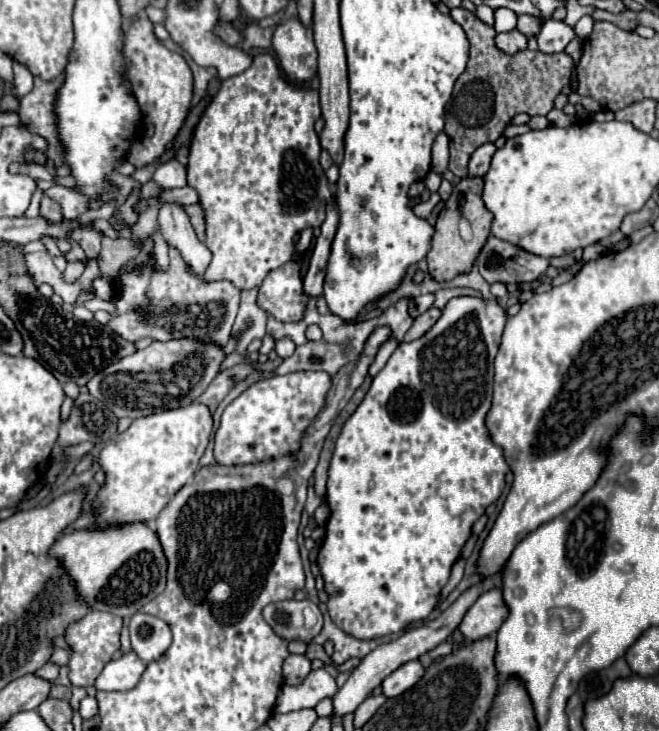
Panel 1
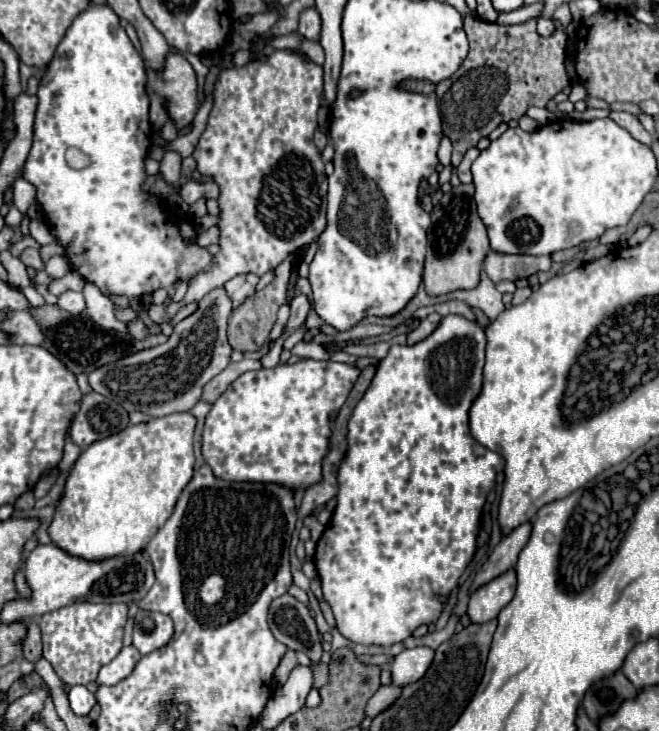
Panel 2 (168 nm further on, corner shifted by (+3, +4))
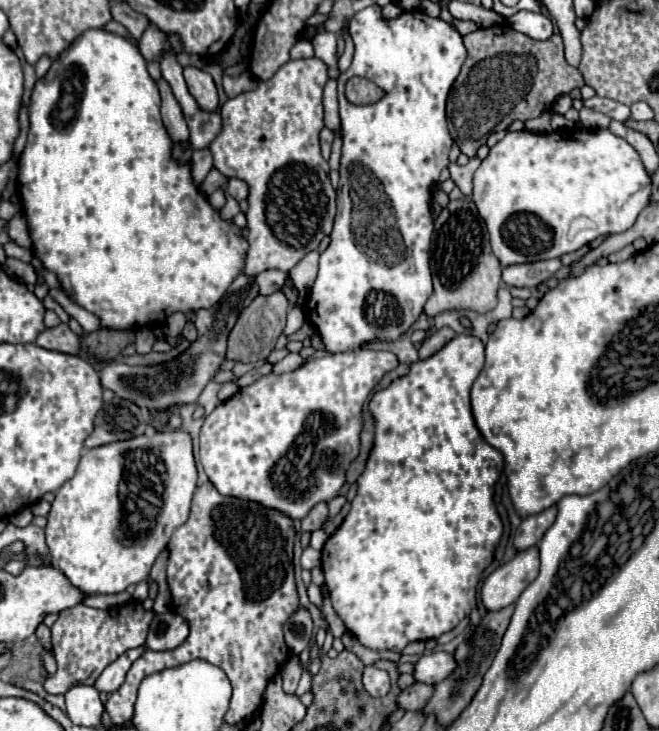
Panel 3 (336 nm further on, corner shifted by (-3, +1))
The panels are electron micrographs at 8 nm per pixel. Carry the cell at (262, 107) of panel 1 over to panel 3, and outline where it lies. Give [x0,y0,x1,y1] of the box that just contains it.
[210,57,336,275]

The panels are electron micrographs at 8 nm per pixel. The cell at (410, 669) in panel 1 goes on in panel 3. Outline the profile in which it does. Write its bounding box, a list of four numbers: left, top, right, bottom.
[414,651,456,685]

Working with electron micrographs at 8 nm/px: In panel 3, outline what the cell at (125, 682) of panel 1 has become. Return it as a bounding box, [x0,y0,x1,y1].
[94,647,144,693]

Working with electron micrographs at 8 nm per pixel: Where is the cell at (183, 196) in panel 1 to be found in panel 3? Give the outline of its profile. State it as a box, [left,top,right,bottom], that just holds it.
[228,179,248,201]

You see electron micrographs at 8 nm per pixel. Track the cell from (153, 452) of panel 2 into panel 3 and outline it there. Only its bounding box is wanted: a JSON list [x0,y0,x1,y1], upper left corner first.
[46,431,196,595]

